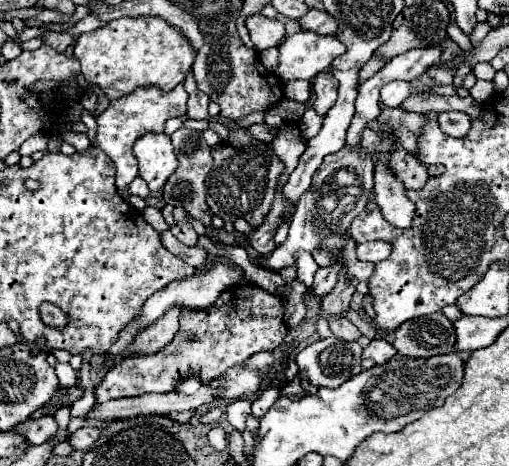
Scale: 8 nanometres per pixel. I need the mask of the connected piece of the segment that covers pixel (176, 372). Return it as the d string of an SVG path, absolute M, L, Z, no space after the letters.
M253 282L237 284L225 290L209 308L183 310L175 338L159 352L127 356L109 368L95 388L97 402L141 396L145 392L171 392L181 384L181 376L185 376L185 372L197 372L201 382L211 382L227 368L243 364L249 356L263 350L275 350L287 334L283 314L285 306L281 296L267 294Z

